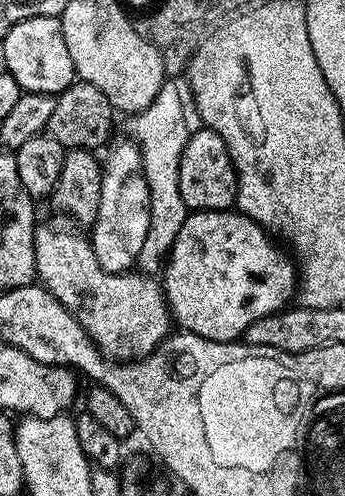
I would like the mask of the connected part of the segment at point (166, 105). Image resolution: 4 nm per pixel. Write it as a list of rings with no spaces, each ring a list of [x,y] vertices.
[[[175,79],[164,80],[161,91],[157,91],[157,99],[145,107],[145,111],[134,114],[127,125],[126,136],[139,146],[145,179],[149,183],[151,196],[151,218],[149,219],[149,235],[141,246],[141,255],[137,262],[140,273],[155,275],[164,268],[167,254],[171,252],[177,239],[177,231],[181,231],[181,223],[185,223],[189,212],[185,199],[181,199],[181,151],[185,151],[185,143],[191,138],[192,126],[187,126],[187,109],[183,106],[183,97],[179,94],[180,82]]]

